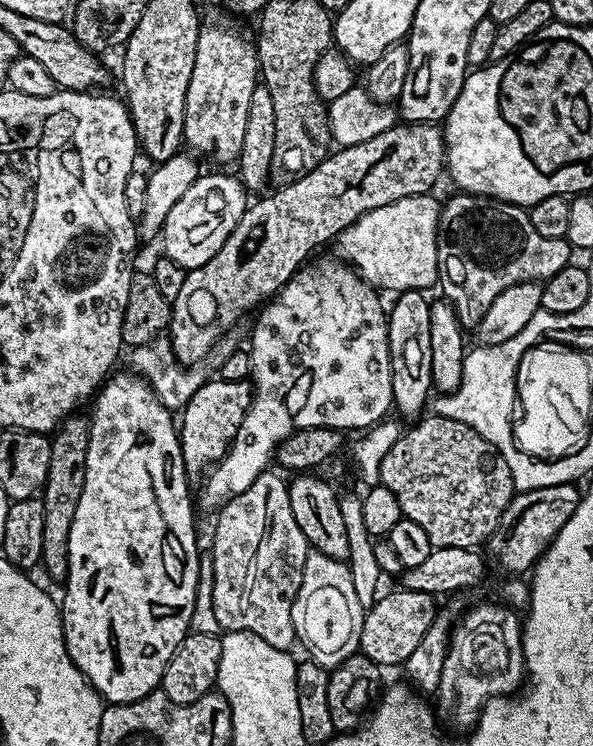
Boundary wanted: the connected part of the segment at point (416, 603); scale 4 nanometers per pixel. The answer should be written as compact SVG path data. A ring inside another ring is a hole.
M403 586L397 588L397 592L384 592L373 606L365 611L362 622L360 652L381 666L403 666L406 658L414 654L418 642L422 642L426 630L430 630L438 615L437 597Z

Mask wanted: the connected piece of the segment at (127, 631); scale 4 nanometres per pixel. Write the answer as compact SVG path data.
M117 371L109 375L102 387L95 393L96 405L90 411L90 451L86 453L86 486L82 486L82 499L78 502L78 510L74 513L74 522L70 526L70 542L68 543L68 574L62 599L62 615L64 618L64 641L66 650L78 666L78 670L88 679L94 691L108 704L129 704L138 698L146 698L146 694L160 688L160 680L164 676L170 658L174 658L174 650L192 627L194 602L200 577L200 558L202 549L196 545L196 520L192 517L194 496L188 493L190 477L184 471L184 459L180 449L180 434L173 413L156 396L156 392L141 376L131 371Z

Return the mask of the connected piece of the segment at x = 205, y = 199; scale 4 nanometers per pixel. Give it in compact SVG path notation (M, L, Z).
M220 172L213 176L201 174L192 183L190 190L186 190L186 194L182 194L178 202L174 202L170 214L166 214L162 233L163 255L178 262L178 266L186 270L206 266L206 262L210 262L210 258L214 258L214 254L222 250L222 242L230 238L234 226L238 226L249 203L249 193L235 175L223 176Z

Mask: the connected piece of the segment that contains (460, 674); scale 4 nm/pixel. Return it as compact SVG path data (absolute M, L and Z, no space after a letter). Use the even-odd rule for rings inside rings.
M480 604L470 609L464 621L455 625L448 641L448 653L442 666L440 689L434 694L434 704L436 700L439 719L452 728L471 729L487 700L495 696L512 696L525 683L521 621L513 609L497 604Z

